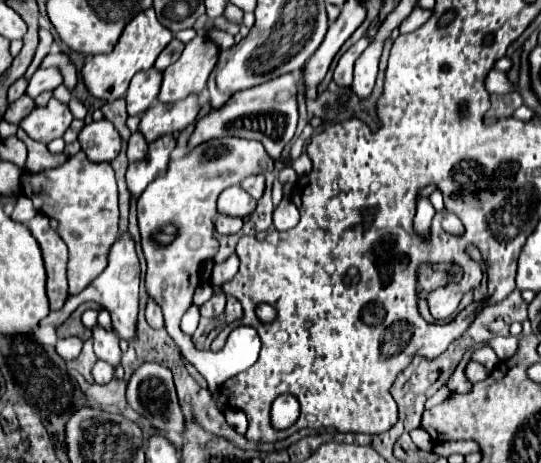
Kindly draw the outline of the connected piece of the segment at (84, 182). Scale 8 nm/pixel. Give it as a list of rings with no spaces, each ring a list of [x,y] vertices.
[[[77,152],[57,168],[29,172],[23,166],[21,170],[21,192],[33,200],[33,206],[41,214],[59,222],[61,238],[69,248],[69,292],[77,294],[105,270],[107,252],[119,236],[119,206],[113,168],[107,162],[95,164],[87,160],[83,152]]]

